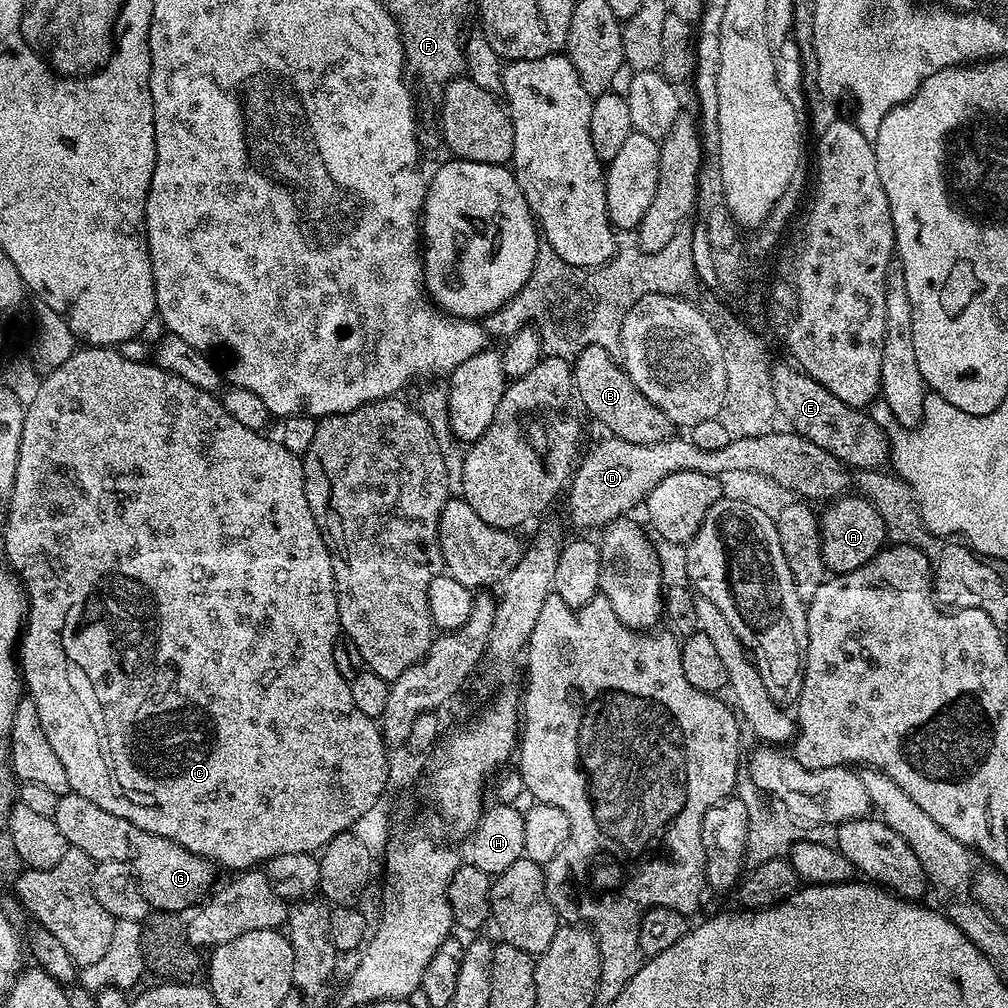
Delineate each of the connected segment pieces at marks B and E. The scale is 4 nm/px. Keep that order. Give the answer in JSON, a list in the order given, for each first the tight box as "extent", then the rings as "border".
[{"extent":[572,344,674,444],"border":[[[595,344],[586,346],[574,358],[572,367],[572,382],[574,392],[580,395],[584,408],[605,428],[605,433],[618,437],[619,440],[634,442],[635,444],[653,444],[663,440],[673,439],[674,425],[634,382],[624,373],[623,367],[614,359],[609,349]]]},{"extent":[771,364,890,470],"border":[[[777,364],[771,369],[771,392],[776,400],[778,413],[782,420],[788,422],[787,427],[800,436],[805,437],[808,441],[814,442],[816,446],[826,450],[827,453],[834,454],[836,458],[843,461],[845,465],[859,470],[864,469],[881,469],[887,465],[890,458],[890,440],[887,433],[883,432],[879,424],[863,409],[850,407],[836,398],[834,394],[826,390],[824,386],[810,378],[804,372],[793,365]]]}]

